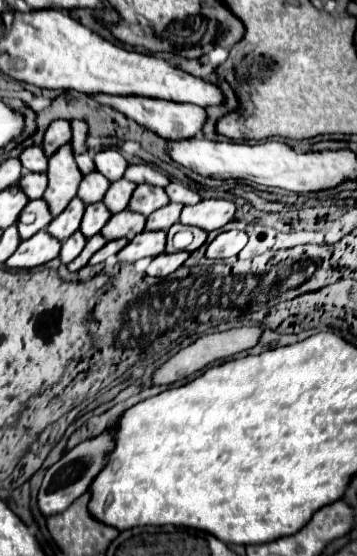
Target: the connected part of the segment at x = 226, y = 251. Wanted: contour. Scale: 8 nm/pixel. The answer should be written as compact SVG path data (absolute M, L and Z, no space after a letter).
M226 231L220 233L206 249L208 259L228 259L238 255L248 243L248 235L244 231Z

